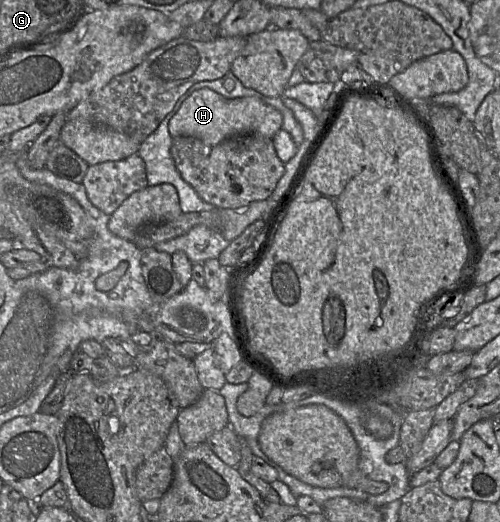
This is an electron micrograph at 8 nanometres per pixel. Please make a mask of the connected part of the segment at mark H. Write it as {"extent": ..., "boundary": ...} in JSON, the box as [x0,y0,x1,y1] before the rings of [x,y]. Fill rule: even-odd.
{"extent":[169,88,283,146],"boundary":[[[202,88],[192,92],[169,122],[171,137],[189,136],[200,139],[209,146],[217,145],[239,135],[260,135],[273,138],[282,129],[283,116],[276,108],[251,96],[228,99],[212,89]]]}

